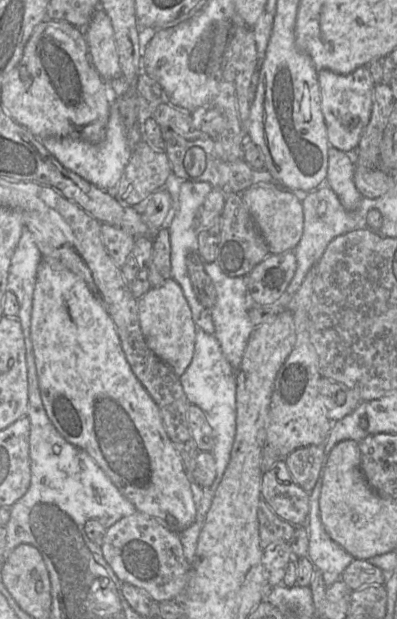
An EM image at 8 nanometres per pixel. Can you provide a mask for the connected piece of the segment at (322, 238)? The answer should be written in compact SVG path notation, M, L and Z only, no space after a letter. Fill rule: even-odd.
M327 185L319 186L315 190L302 195L301 203L303 208L303 233L294 249L297 268L294 277L285 290L288 296L293 296L297 292L308 271L318 263L326 247L334 238L355 229L366 227L367 213L371 209L379 209L374 207L376 202L363 197L356 210L347 211L334 191Z

